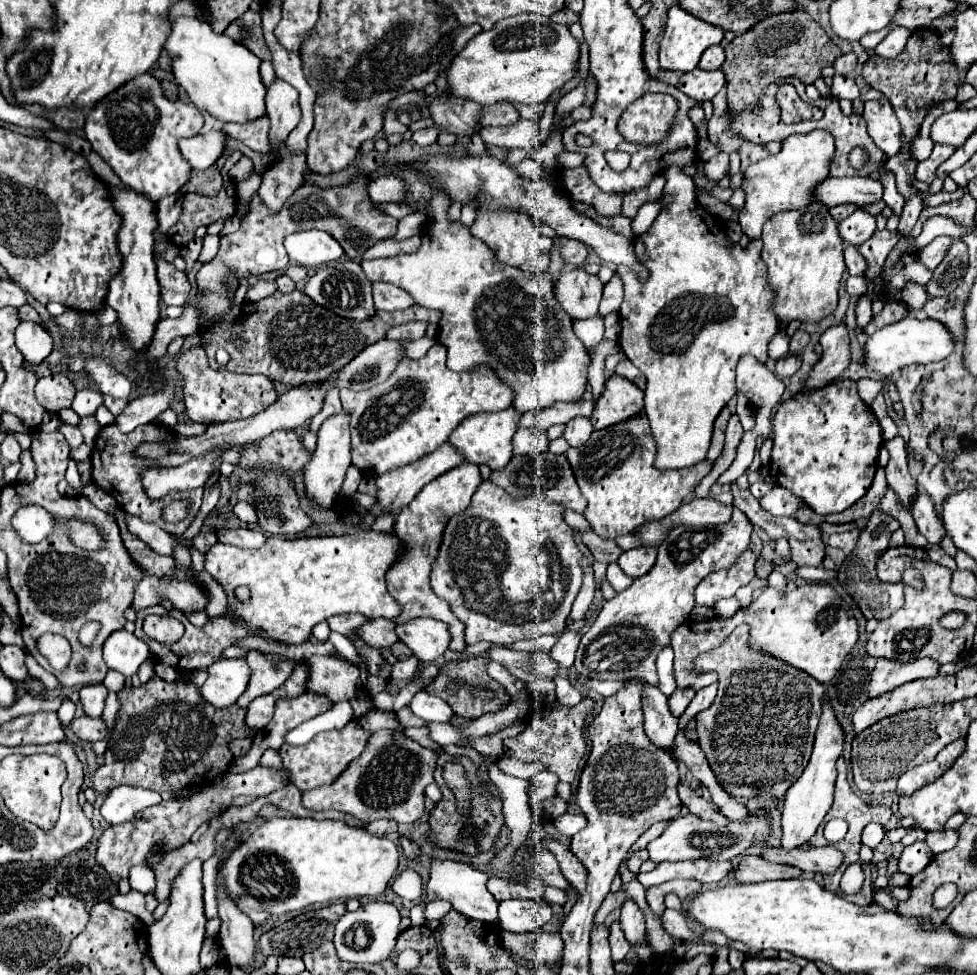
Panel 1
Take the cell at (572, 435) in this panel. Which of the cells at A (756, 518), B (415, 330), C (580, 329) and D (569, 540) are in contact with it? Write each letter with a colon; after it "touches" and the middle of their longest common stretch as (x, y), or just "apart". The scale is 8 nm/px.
A: apart
B: apart
C: apart
D: apart

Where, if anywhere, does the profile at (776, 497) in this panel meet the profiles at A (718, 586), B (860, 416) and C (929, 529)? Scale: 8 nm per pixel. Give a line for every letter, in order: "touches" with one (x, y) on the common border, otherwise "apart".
A: apart
B: touches (790, 491)
C: apart

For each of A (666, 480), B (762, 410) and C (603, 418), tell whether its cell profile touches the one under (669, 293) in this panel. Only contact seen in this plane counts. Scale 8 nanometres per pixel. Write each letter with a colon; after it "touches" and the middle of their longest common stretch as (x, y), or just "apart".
A: touches (657, 450)
B: touches (738, 363)
C: touches (643, 400)

